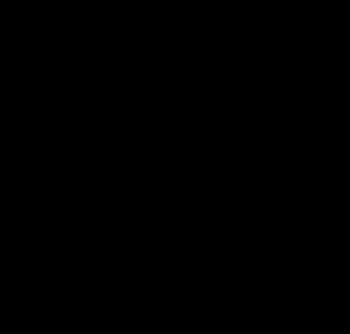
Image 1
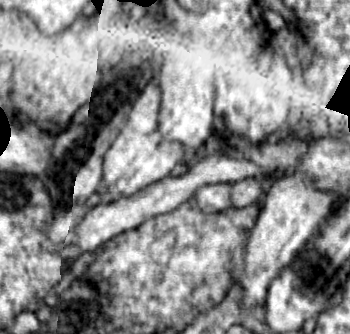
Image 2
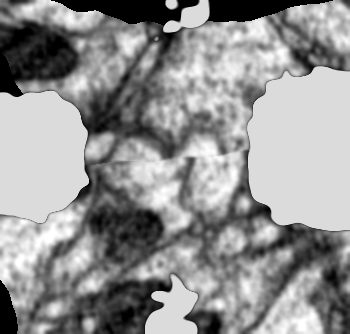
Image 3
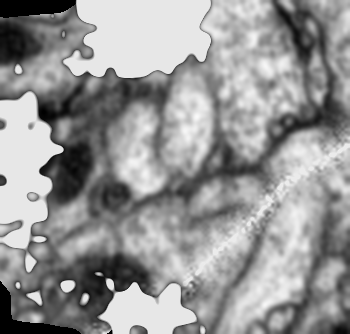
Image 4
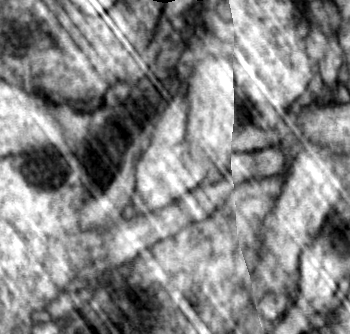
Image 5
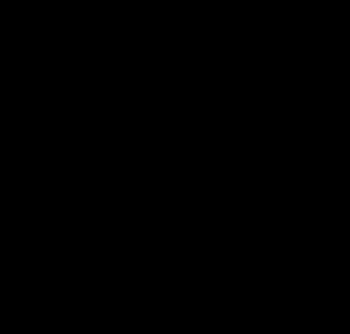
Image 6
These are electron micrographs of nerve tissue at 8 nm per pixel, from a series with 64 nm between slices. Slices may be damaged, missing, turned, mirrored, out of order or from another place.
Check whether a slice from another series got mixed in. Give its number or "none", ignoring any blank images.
none

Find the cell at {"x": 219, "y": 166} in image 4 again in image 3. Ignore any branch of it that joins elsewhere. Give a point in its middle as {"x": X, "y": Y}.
{"x": 243, "y": 205}

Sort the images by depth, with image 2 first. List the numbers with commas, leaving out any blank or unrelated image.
2, 5, 4, 3

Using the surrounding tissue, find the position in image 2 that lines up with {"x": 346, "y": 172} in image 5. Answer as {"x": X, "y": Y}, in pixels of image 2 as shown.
{"x": 318, "y": 209}

